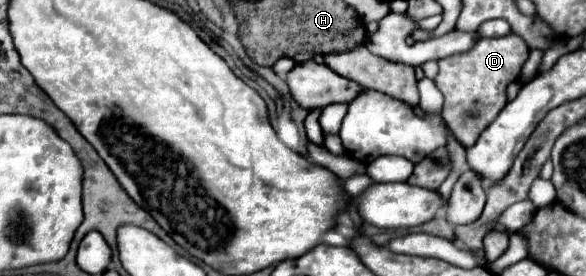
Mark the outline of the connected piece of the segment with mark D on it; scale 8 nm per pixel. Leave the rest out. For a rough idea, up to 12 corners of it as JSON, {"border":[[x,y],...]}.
{"border":[[479,39],[439,59],[443,119],[471,147],[507,103],[529,48]]}

